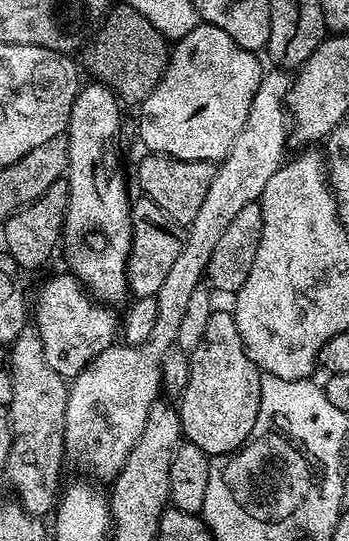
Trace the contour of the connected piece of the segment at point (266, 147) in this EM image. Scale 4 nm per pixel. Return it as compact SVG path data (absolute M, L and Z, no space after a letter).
M285 70L272 71L266 71L262 75L259 90L247 114L247 122L243 130L239 130L239 138L235 138L224 160L217 164L215 178L211 178L211 190L207 190L207 198L203 198L203 206L199 206L199 214L195 214L195 218L188 224L187 231L184 233L185 245L179 254L179 259L175 261L175 266L171 266L163 286L159 286L155 297L157 301L155 330L151 330L151 338L147 338L147 342L142 344L114 346L103 350L103 354L96 356L78 376L72 377L68 385L65 451L72 459L74 456L75 459L82 460L98 476L96 477L98 481L111 482L117 477L119 470L123 470L123 462L127 462L127 454L131 454L135 442L139 442L139 434L143 434L143 426L147 426L147 414L154 402L159 399L159 393L163 388L161 363L165 352L175 342L175 334L179 334L179 325L183 323L183 313L187 311L187 302L191 294L195 294L195 290L202 287L206 279L211 250L215 250L215 242L219 242L223 230L231 226L235 214L239 214L243 206L260 201L263 186L267 186L271 174L275 174L275 170L279 170L287 159L285 147L291 144L291 117L287 107L291 76Z

